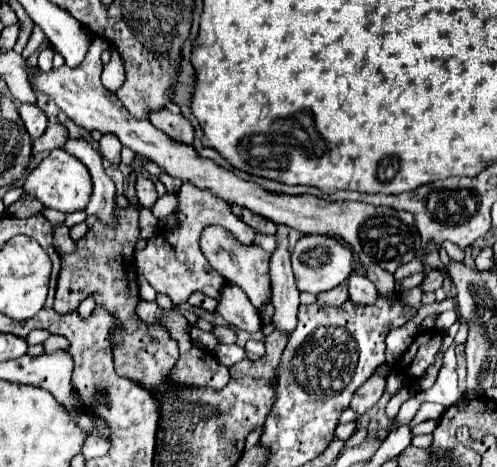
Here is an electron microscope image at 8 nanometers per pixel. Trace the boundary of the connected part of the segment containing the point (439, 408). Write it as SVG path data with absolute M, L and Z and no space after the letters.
M426 402L423 403L418 409L413 421L409 424L411 428L414 428L419 423L425 420L439 420L442 413L444 413L445 407L437 403Z

